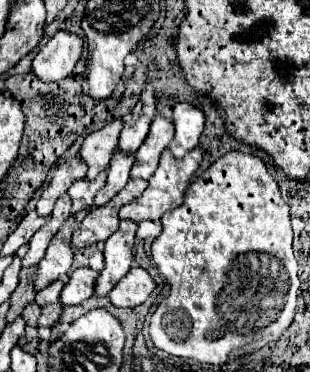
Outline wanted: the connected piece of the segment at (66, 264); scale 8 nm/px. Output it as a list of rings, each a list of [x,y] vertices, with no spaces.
[[[80,211],[76,215],[70,215],[66,223],[60,227],[60,231],[52,237],[44,259],[38,263],[38,277],[34,281],[36,293],[40,293],[46,285],[50,285],[56,279],[66,281],[68,269],[72,265],[72,249],[70,249],[70,237],[86,217],[86,211]]]

